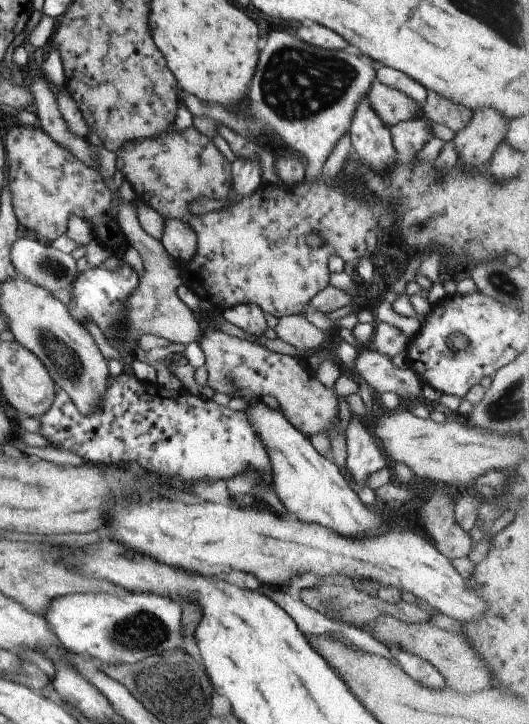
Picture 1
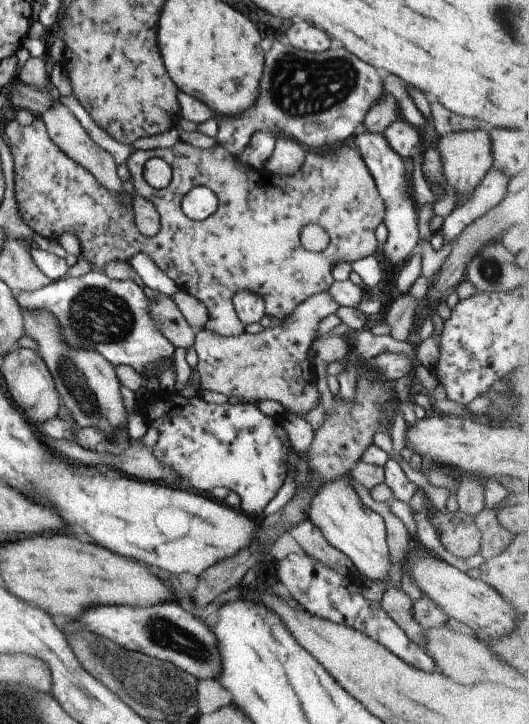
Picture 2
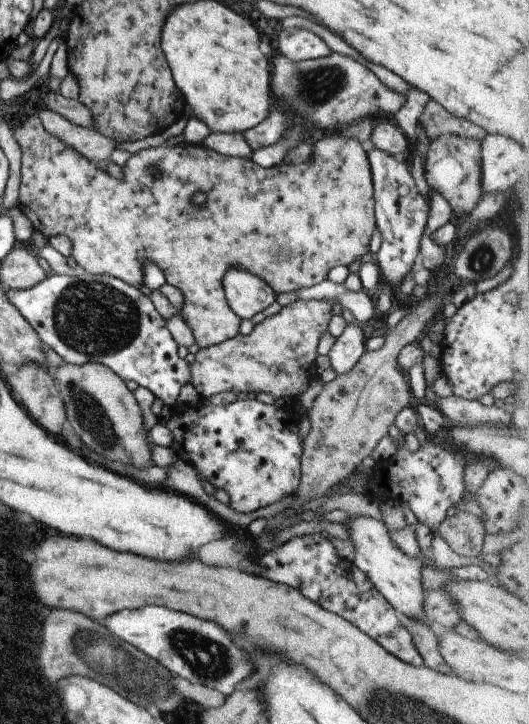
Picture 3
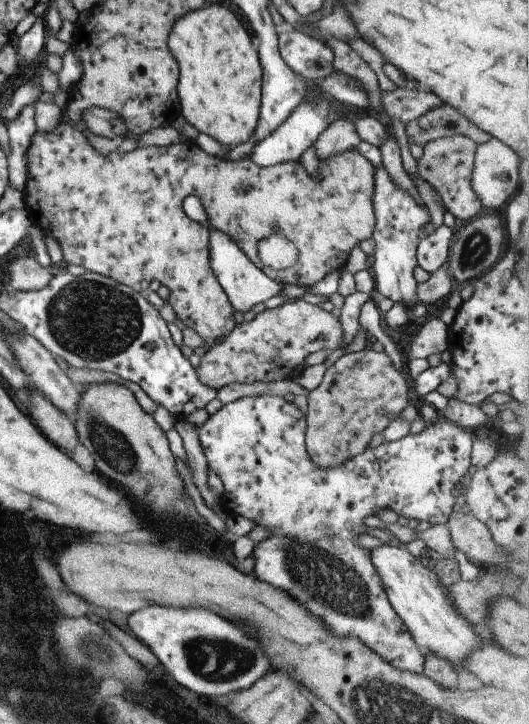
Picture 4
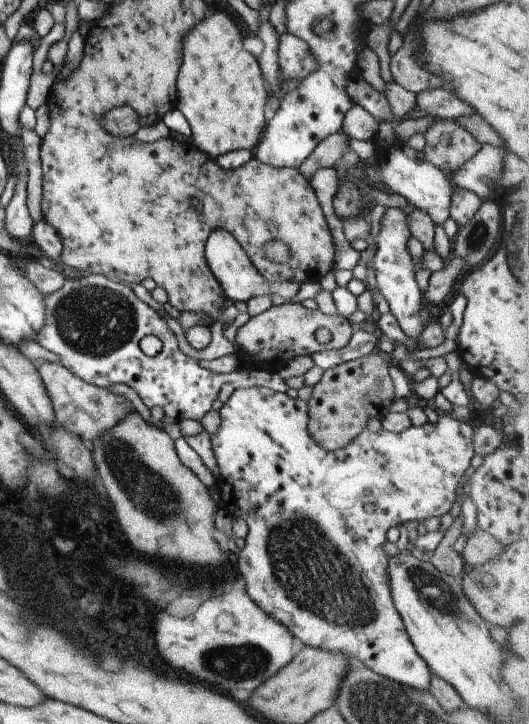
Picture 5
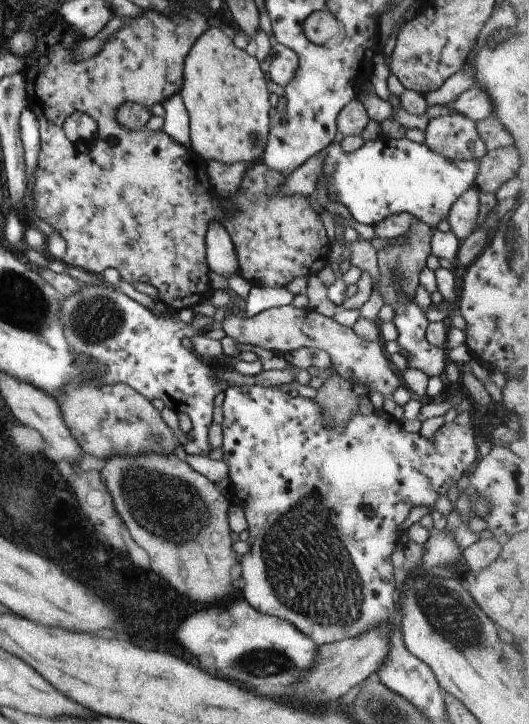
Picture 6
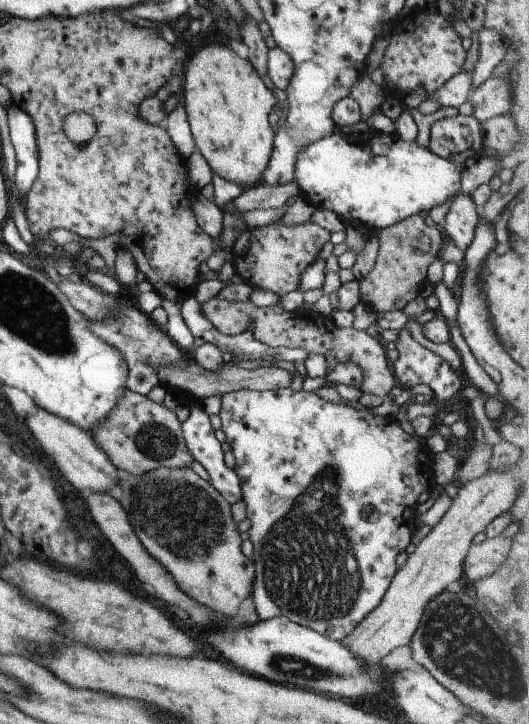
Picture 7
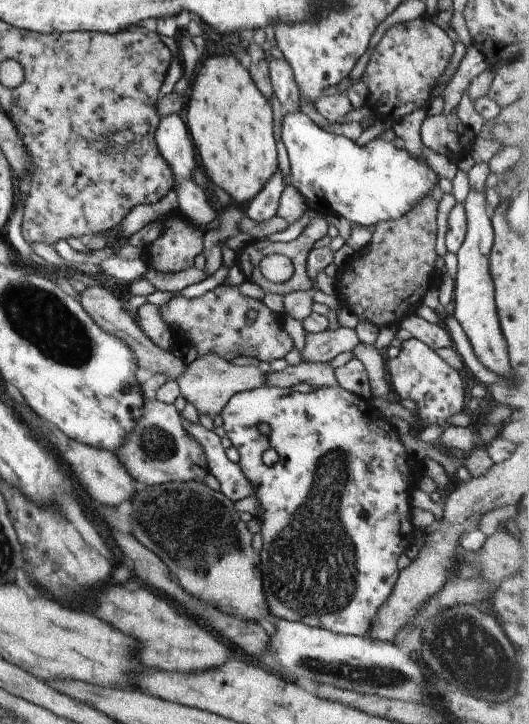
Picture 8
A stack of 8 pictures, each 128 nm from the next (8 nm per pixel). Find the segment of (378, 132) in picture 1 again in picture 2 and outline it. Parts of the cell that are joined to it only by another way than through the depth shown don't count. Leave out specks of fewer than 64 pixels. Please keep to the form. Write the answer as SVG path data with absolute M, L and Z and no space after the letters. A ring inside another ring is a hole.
M363 128L359 129L355 135L356 146L358 152L366 164L366 168L370 171L374 182L380 192L384 206L384 226L388 229L388 237L383 244L384 254L394 262L400 264L404 260L408 260L419 248L418 239L418 210L416 203L408 194L408 185L406 181L406 168L404 168L405 161L396 154L390 144L386 142L384 134L371 132Z

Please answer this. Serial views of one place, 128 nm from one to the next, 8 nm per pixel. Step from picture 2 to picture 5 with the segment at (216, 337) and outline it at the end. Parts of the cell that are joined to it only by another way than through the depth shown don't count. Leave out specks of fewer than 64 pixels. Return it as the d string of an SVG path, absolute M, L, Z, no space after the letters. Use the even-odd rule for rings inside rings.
M286 302L281 305L273 305L270 309L250 317L248 322L238 328L234 344L238 350L253 354L252 360L257 367L283 366L292 358L314 354L319 348L323 350L336 350L346 346L350 340L352 330L347 318L338 313L324 314L320 309L308 309L300 303ZM328 328L332 334L332 340L328 344L319 345L316 341L316 330Z

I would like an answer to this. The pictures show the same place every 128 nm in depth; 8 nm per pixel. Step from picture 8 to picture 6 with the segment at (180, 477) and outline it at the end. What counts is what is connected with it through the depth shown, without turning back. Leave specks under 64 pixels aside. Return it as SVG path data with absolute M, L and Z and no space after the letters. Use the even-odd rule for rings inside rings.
M66 382L64 394L60 394L60 412L64 424L70 428L76 442L86 454L106 459L113 453L124 456L136 454L173 454L177 438L164 422L152 403L127 384L98 386Z

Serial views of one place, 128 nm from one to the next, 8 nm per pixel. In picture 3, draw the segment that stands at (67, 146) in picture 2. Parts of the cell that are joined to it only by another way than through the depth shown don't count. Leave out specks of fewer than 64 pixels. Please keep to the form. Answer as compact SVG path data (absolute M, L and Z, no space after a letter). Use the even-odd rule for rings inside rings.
M42 109L38 114L42 126L53 136L66 143L66 146L72 146L82 158L88 158L94 166L106 172L107 165L110 162L110 156L116 148L116 140L102 136L98 131L91 128L78 126L69 120L66 120L59 112Z

